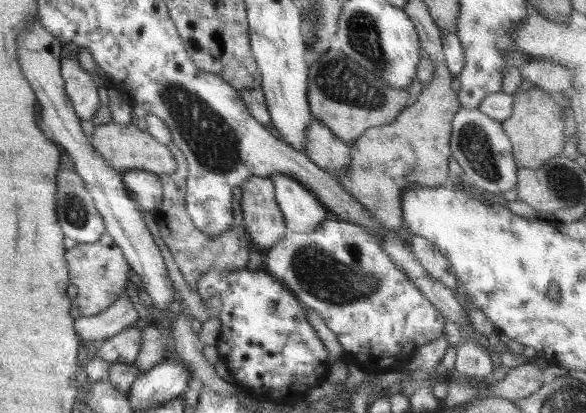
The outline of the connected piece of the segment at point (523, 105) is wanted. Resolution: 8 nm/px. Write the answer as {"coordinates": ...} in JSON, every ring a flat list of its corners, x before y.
{"coordinates":[[538,87,512,94,513,110,507,120,501,122,512,144,516,168,541,168,547,160,562,154,566,144,565,118,559,114,559,106,552,94]]}

